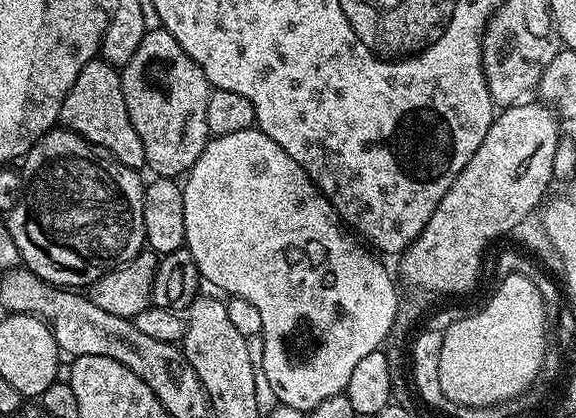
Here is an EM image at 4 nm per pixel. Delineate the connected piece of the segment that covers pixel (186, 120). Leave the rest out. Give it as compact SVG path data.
M161 28L147 29L144 40L140 40L140 48L136 48L136 56L121 67L122 87L124 88L124 104L128 104L128 116L132 120L132 128L144 144L146 166L154 169L159 178L181 179L200 160L200 152L204 152L211 135L208 132L208 96L211 92L210 81L204 76L200 64L176 44L176 36L172 36Z

